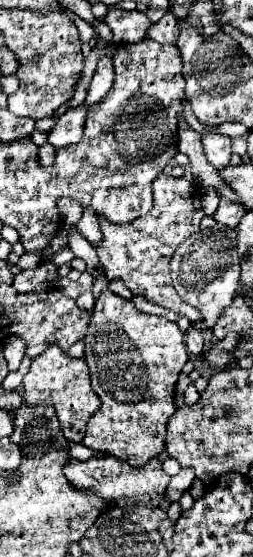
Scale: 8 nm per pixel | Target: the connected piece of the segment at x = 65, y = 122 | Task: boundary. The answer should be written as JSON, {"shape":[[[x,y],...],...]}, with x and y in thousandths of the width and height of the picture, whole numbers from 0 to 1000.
{"shape":[[[328,189],[296,196],[265,196],[257,206],[241,206],[217,228],[194,235],[194,257],[209,264],[265,264],[312,257],[328,246],[336,206],[344,206],[344,192]]]}

